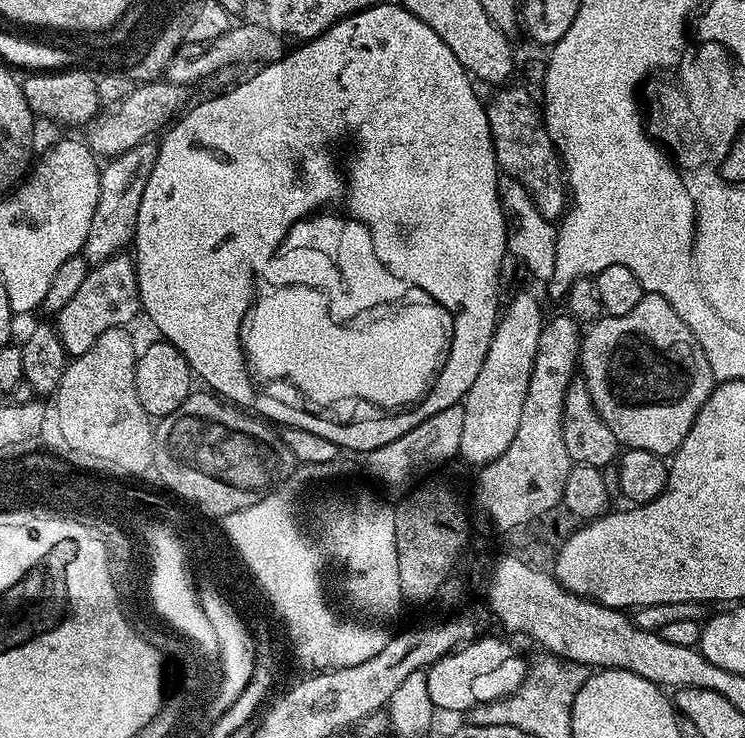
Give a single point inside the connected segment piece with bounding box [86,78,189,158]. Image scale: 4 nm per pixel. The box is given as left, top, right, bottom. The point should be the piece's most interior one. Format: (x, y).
(133, 120)

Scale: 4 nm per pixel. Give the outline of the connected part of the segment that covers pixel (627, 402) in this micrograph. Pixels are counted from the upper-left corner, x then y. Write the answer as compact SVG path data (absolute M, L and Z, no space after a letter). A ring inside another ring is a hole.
M658 294L644 295L630 314L603 319L583 333L578 361L593 405L620 446L671 457L713 390L710 362L690 326Z

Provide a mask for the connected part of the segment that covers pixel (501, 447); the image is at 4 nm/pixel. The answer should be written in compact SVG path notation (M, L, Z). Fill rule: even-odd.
M528 292L518 293L509 305L508 303L505 305L496 326L496 333L492 335L486 362L482 362L482 370L478 370L478 378L474 378L474 386L470 386L462 401L464 418L459 455L464 456L466 463L483 466L494 462L499 456L506 454L506 446L514 442L514 434L518 434L518 422L522 422L522 406L526 402L526 390L530 386L534 358L538 354L538 338L542 334L545 323L546 318L542 316L539 302Z

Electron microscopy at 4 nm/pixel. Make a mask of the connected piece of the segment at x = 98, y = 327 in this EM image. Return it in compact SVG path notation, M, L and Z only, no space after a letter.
M121 254L119 256L111 256L106 262L89 267L86 274L86 282L82 282L81 288L74 293L74 298L70 298L70 302L66 302L66 306L62 306L62 310L55 313L54 327L59 333L61 344L67 355L75 358L86 354L86 350L90 350L90 346L94 346L94 342L98 342L98 338L102 338L102 334L106 334L106 330L114 330L115 328L131 325L131 320L136 315L141 315L141 312L140 287L138 286L133 257L128 254Z

